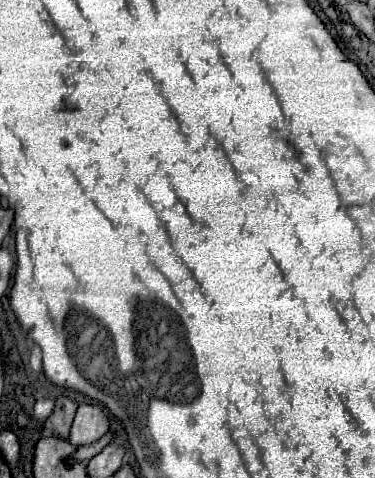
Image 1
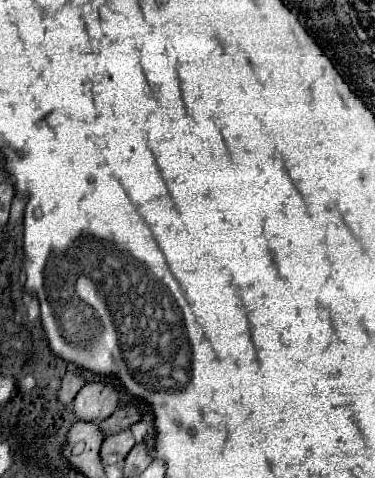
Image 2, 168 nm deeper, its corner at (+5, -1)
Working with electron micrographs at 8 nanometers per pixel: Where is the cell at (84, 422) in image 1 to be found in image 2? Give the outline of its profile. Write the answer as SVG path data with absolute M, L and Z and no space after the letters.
M90 381L86 383L76 399L74 411L82 421L102 421L120 403L120 383L118 381Z

